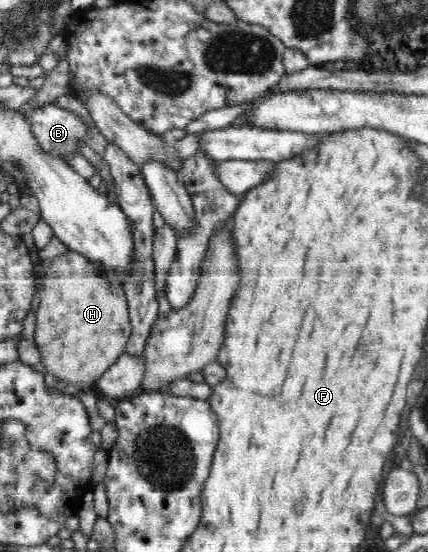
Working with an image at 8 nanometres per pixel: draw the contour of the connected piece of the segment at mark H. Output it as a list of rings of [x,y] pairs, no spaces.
[[[69,250],[64,256],[51,259],[43,290],[36,311],[36,330],[31,336],[41,352],[41,364],[51,376],[65,380],[79,390],[91,390],[91,386],[118,362],[121,354],[125,353],[126,344],[133,330],[123,284],[103,277],[101,266]]]

